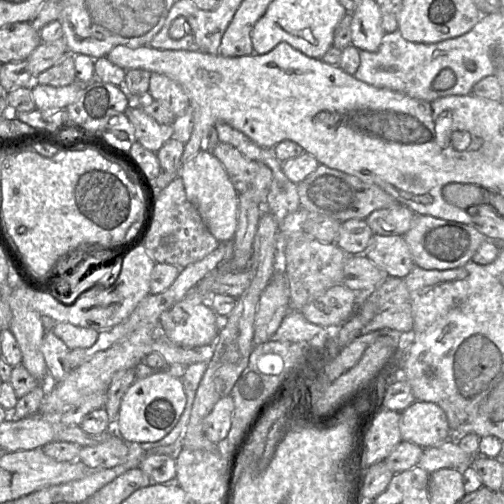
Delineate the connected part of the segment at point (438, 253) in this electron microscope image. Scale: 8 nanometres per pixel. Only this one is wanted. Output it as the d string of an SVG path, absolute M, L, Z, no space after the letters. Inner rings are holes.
M417 215L412 227L404 234L414 264L426 270L448 270L472 260L480 245L488 238L470 225L431 215Z

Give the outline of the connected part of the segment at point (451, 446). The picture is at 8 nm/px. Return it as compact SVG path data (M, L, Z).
M448 439L439 446L425 448L419 466L429 474L443 468L462 470L471 465L473 456L467 454L456 440Z

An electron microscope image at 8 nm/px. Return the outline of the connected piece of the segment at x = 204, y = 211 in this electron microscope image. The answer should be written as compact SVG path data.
M200 150L194 157L181 165L178 176L183 181L187 199L196 207L210 233L220 243L232 240L238 224L238 193L221 162L210 151Z

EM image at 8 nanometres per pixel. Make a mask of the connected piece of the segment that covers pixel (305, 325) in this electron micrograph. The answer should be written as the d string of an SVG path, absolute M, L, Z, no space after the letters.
M289 309L271 340L309 342L316 336L330 336L330 331L332 330L309 322L300 311Z

